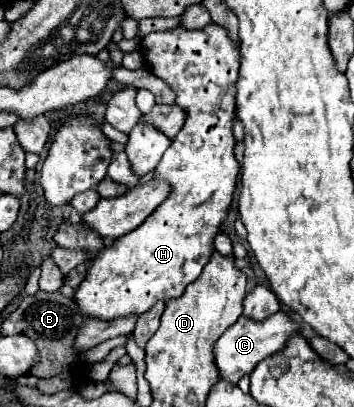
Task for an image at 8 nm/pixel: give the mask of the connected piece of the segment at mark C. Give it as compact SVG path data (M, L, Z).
M276 312L274 316L262 320L262 322L254 322L250 318L238 318L238 322L234 326L230 326L230 330L226 330L218 342L214 344L214 358L216 358L216 368L222 380L230 380L230 382L238 382L242 376L250 374L254 370L254 366L264 360L266 356L278 352L284 348L286 340L296 334L296 328L292 324L292 320L284 314L284 312Z

